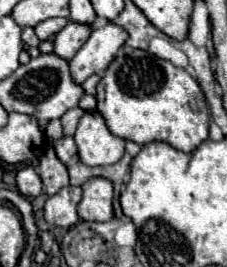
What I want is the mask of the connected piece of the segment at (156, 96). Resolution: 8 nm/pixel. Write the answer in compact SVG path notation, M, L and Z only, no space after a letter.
M120 50L106 68L96 98L98 112L110 132L140 146L160 140L190 154L208 138L210 114L200 84L186 70L144 50L132 50L130 54Z

